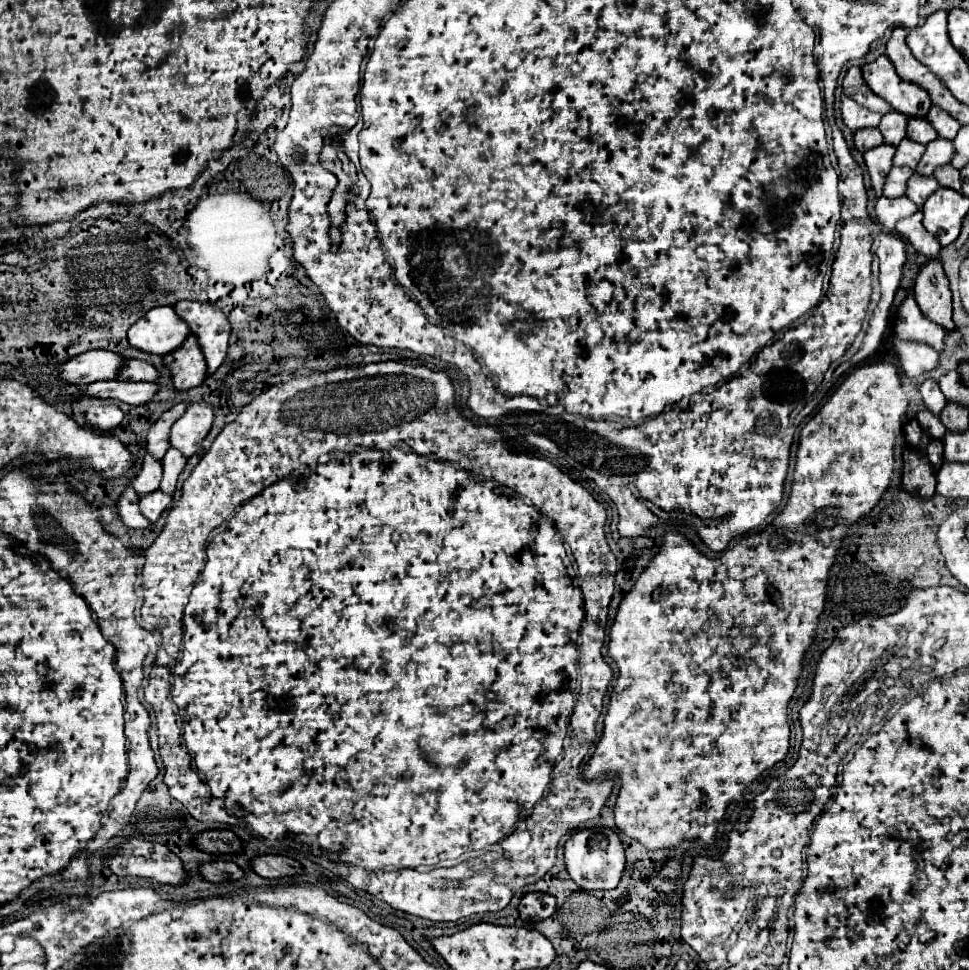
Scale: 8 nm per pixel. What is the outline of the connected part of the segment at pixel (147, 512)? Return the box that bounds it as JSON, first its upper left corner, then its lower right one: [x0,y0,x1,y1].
[139,491,171,523]

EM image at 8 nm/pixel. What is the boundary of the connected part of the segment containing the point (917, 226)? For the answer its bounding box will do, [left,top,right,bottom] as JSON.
[895,211,941,257]

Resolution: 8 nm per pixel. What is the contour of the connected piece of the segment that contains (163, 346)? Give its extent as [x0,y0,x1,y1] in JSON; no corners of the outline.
[129,307,189,355]

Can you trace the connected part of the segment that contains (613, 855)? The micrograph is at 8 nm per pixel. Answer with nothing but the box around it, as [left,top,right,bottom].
[565,829,625,891]

